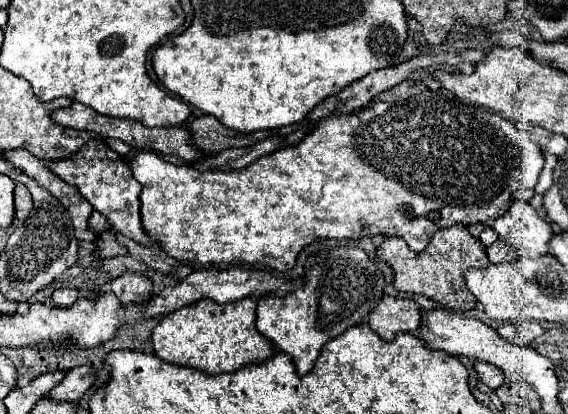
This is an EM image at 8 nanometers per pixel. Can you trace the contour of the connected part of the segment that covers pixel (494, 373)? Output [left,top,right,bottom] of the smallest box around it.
[474,363,504,391]

